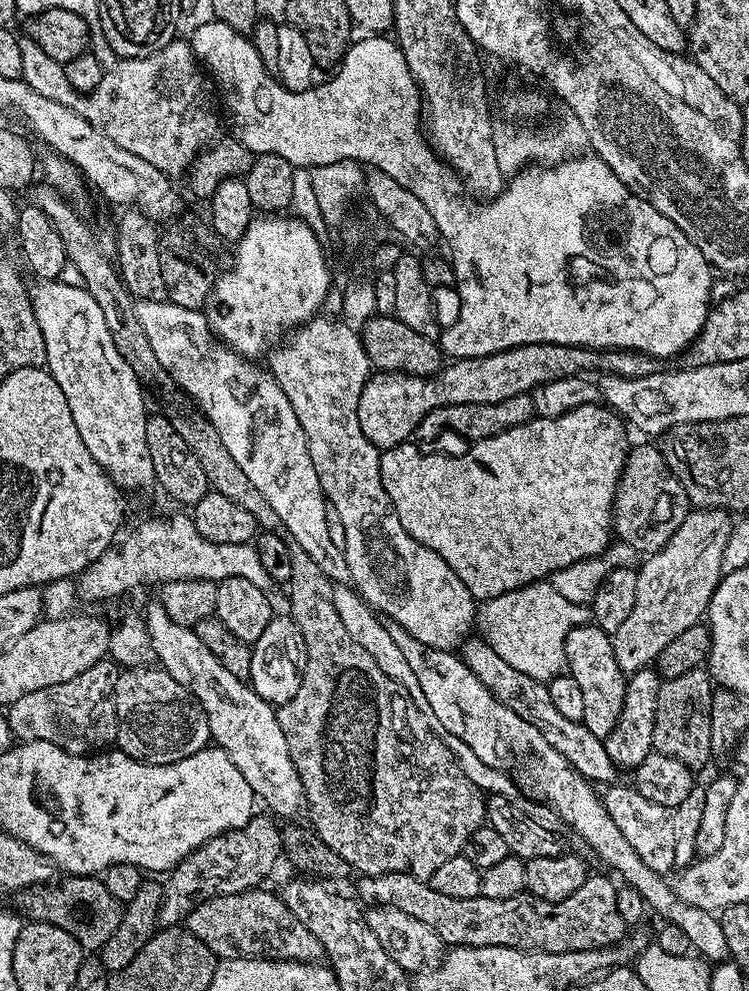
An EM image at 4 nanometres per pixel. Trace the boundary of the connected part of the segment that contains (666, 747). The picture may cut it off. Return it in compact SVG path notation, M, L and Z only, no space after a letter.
M707 667L686 670L679 678L670 678L661 683L658 690L658 710L654 714L655 751L670 754L670 758L678 758L678 762L686 762L686 766L699 770L714 753L710 746L710 710L714 691L714 681L708 675Z

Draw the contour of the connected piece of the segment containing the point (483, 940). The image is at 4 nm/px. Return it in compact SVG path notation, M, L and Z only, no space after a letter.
M399 872L398 874L382 874L381 876L360 876L360 896L361 901L369 900L369 905L380 905L382 907L393 907L394 910L400 910L405 914L416 918L422 923L425 923L430 930L434 930L438 936L444 940L445 945L459 946L461 948L481 948L482 946L502 946L503 948L522 948L525 952L577 952L578 950L590 950L591 948L611 948L625 939L626 925L622 914L618 914L618 902L616 901L617 885L611 884L604 876L596 876L596 874L589 875L586 882L582 882L582 886L578 886L578 890L574 890L574 894L570 894L570 898L562 898L562 902L546 902L542 898L531 894L521 894L514 898L486 898L479 895L474 898L450 898L449 895L440 894L434 890L428 882L425 882L419 876L411 876L408 872Z

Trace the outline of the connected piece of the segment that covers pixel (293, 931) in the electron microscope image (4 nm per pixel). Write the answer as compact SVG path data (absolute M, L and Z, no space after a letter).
M252 889L208 899L188 915L185 927L206 943L218 960L242 962L269 959L304 963L321 961L325 957L324 947L318 938L298 921L279 893L274 894L266 889Z

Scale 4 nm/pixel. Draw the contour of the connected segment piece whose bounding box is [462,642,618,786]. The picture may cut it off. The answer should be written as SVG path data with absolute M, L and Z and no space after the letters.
M487 642L467 644L462 648L464 664L480 679L482 686L486 686L486 690L490 690L494 698L498 698L498 702L514 710L518 718L524 718L526 722L536 726L546 741L564 755L585 779L600 786L611 785L617 779L618 769L614 762L610 762L610 754L606 754L604 742L590 734L590 730L586 730L582 722L570 722L570 718L564 717L555 708L554 702L550 702L550 690L545 681L530 678L530 674L522 674L520 668L510 666L510 662L504 661L502 654L495 652Z

